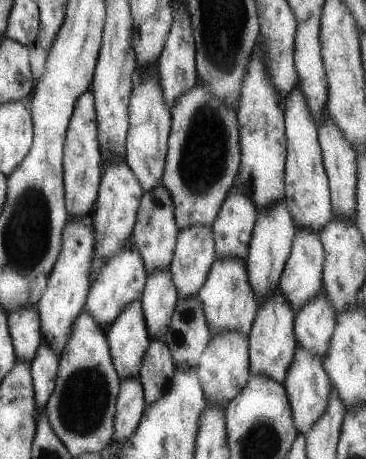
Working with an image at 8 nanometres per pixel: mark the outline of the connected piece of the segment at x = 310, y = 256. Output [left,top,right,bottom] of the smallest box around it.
[278,228,323,314]

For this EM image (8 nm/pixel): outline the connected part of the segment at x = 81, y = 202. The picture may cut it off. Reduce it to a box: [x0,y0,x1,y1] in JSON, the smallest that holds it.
[62,88,102,217]

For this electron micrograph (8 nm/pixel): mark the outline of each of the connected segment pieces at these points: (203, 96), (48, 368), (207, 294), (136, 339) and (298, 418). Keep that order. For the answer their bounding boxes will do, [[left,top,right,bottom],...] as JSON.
[[161,78,240,232],[29,338,58,407],[197,256,257,336],[104,299,148,380],[283,344,331,436]]

